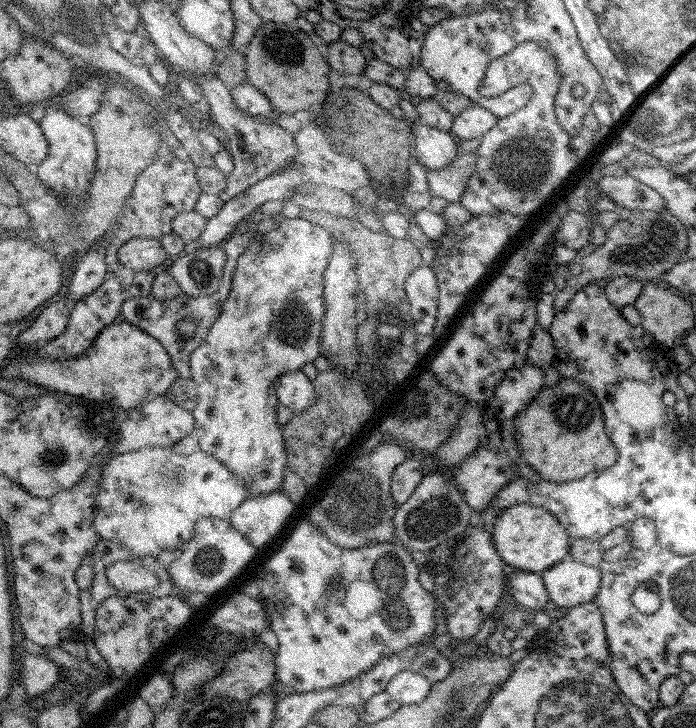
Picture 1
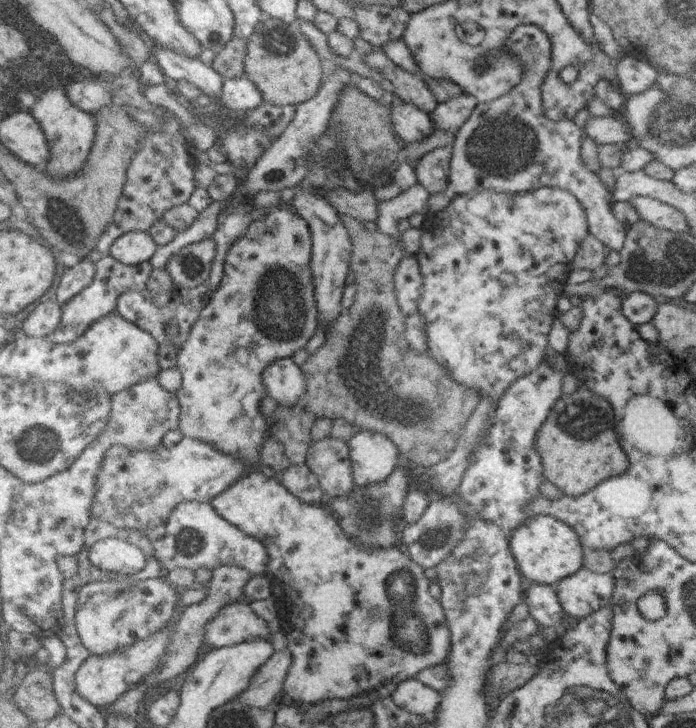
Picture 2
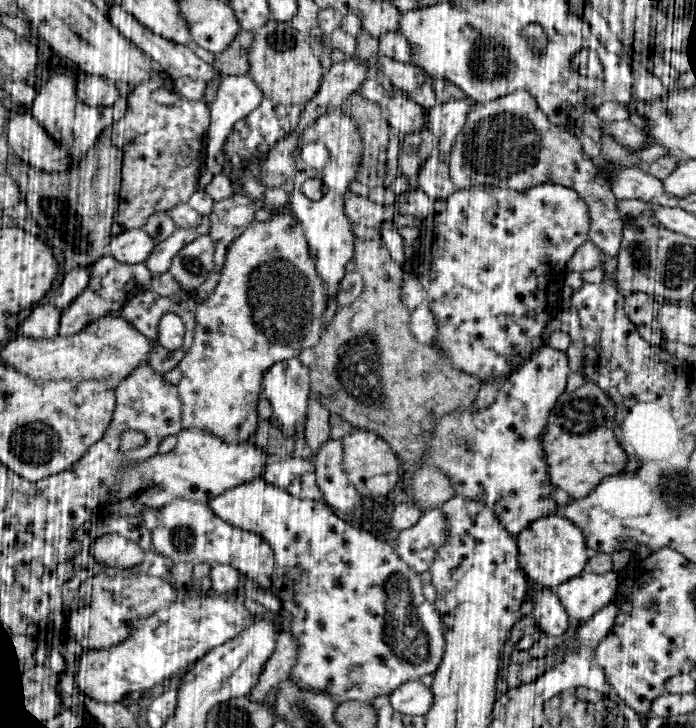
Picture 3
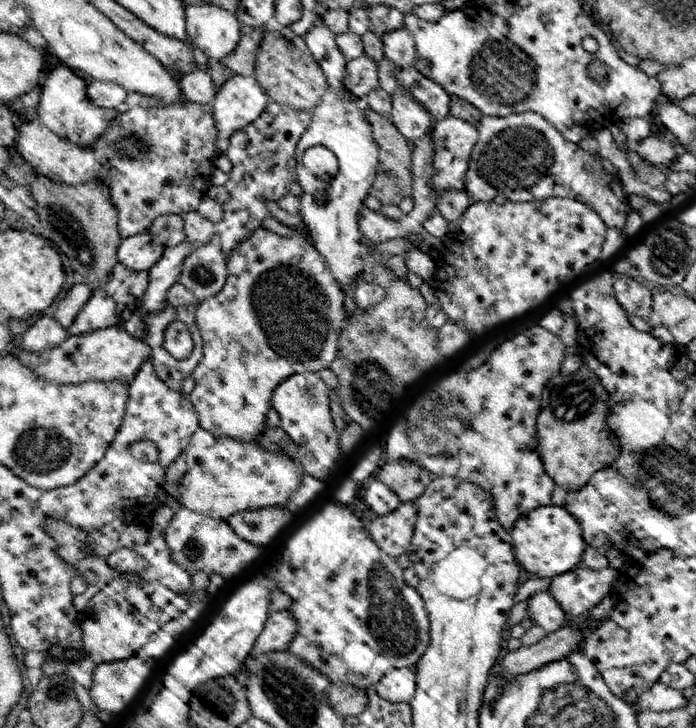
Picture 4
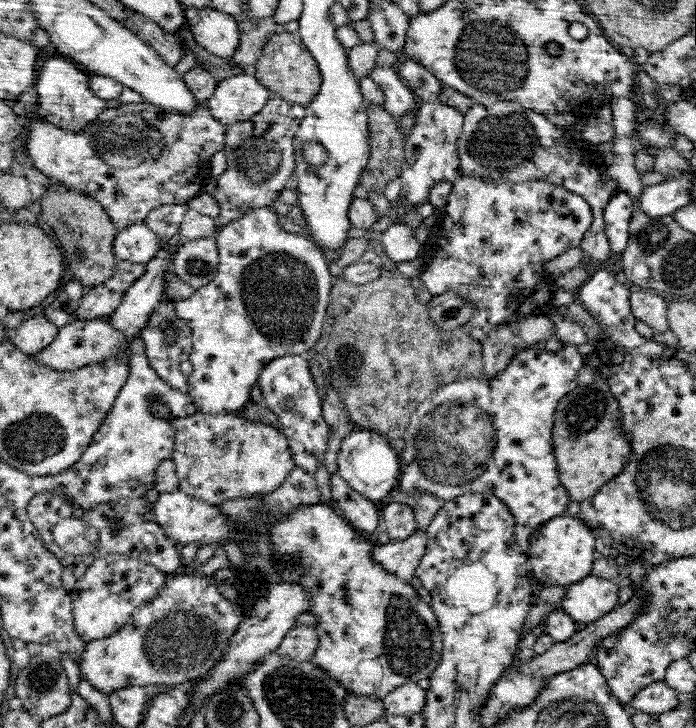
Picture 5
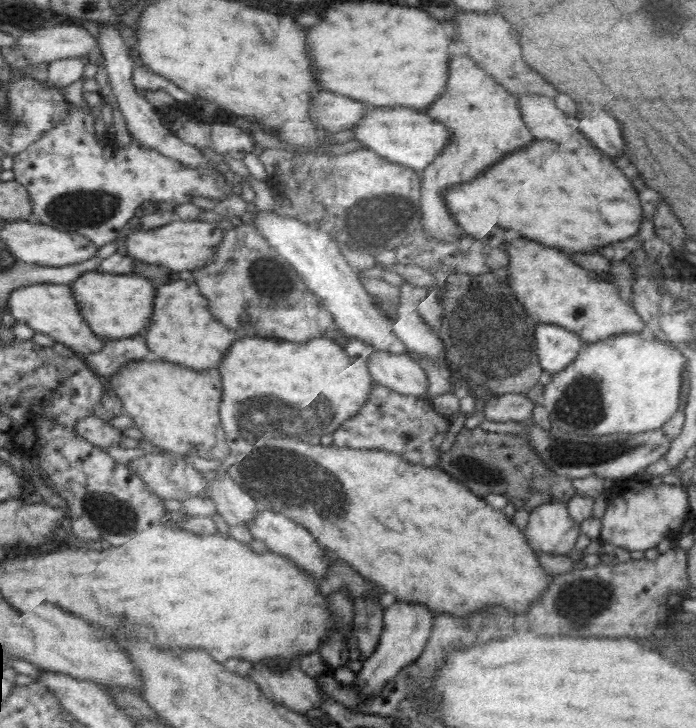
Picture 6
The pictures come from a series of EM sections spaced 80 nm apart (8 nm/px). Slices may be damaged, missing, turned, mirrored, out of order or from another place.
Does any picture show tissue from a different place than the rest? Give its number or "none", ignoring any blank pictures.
6

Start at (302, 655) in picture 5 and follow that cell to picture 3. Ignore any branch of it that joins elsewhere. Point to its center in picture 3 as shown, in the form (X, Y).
(279, 668)

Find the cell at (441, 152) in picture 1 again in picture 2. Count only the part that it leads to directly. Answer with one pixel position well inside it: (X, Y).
(413, 125)

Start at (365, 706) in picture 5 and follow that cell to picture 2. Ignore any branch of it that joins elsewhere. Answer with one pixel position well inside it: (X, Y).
(356, 723)

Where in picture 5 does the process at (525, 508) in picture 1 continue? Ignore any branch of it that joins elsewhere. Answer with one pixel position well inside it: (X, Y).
(563, 552)

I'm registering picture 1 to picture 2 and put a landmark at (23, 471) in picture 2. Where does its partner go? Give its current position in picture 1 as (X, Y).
(35, 483)

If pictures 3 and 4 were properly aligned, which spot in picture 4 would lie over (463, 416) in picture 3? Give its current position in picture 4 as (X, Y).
(444, 394)

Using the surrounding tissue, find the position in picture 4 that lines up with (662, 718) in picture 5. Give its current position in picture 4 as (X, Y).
(658, 714)

